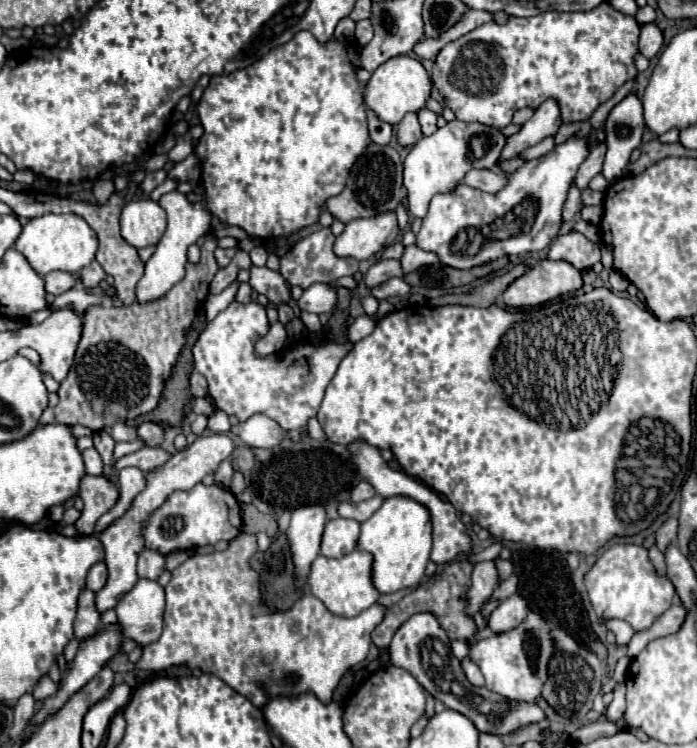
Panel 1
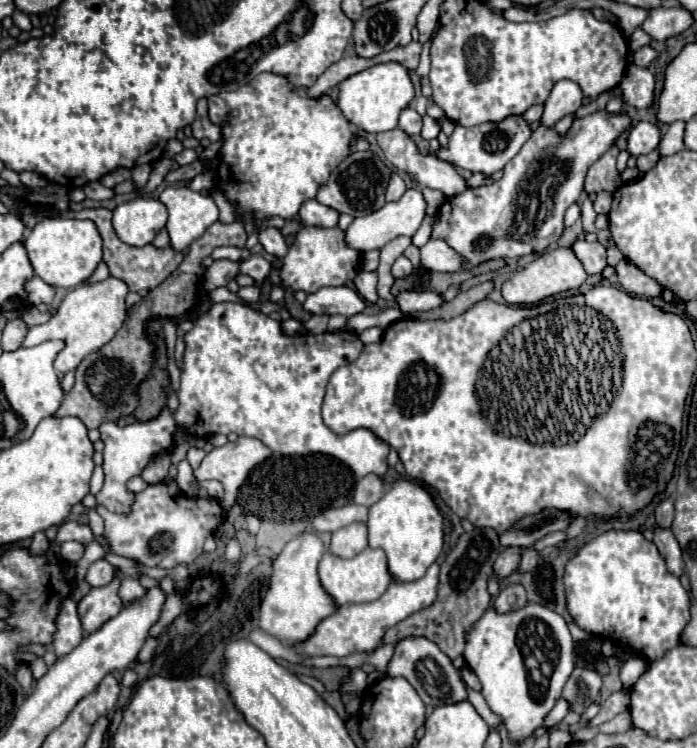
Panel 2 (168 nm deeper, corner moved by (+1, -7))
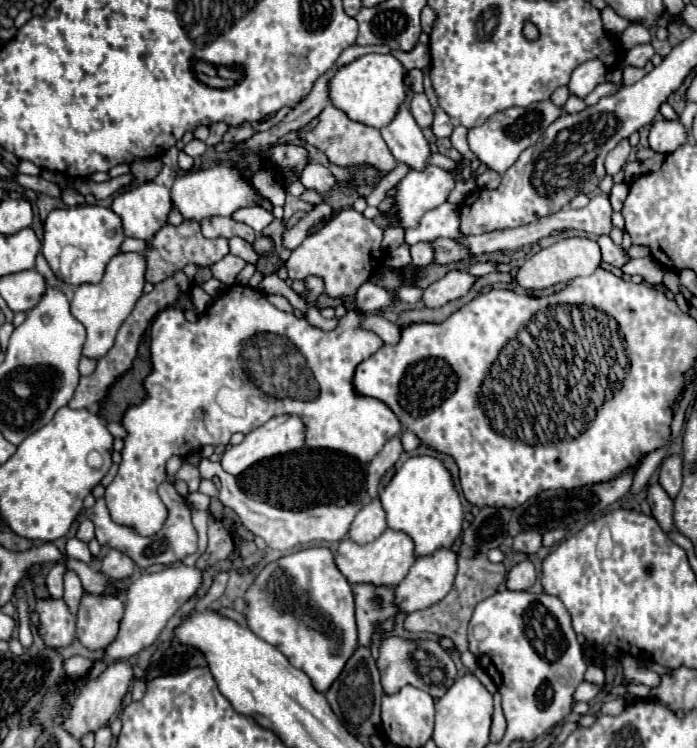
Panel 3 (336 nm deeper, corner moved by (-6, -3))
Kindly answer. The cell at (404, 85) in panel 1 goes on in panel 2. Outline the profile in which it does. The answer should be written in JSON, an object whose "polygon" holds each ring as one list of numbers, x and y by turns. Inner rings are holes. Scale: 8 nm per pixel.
{"polygon":[[387,62,387,64,375,64,341,82,337,106,351,124,355,124,365,132,377,134,397,128,399,114,411,104,413,98,415,98,415,86,409,76,409,70,399,62]]}

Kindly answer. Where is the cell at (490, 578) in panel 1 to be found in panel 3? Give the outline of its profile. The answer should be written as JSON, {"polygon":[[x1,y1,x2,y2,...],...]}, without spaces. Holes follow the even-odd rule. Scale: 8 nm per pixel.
{"polygon":[[530,530,530,532,520,532,514,538,514,550,518,552,536,552,542,546,542,534,538,530]]}

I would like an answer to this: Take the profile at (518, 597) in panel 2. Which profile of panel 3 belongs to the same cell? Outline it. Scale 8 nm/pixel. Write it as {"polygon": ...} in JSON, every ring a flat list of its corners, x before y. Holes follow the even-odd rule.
{"polygon":[[528,560,518,562,508,572,508,578,506,578,506,586,510,590,528,590,534,582,536,582,536,570,534,570,534,564]]}

